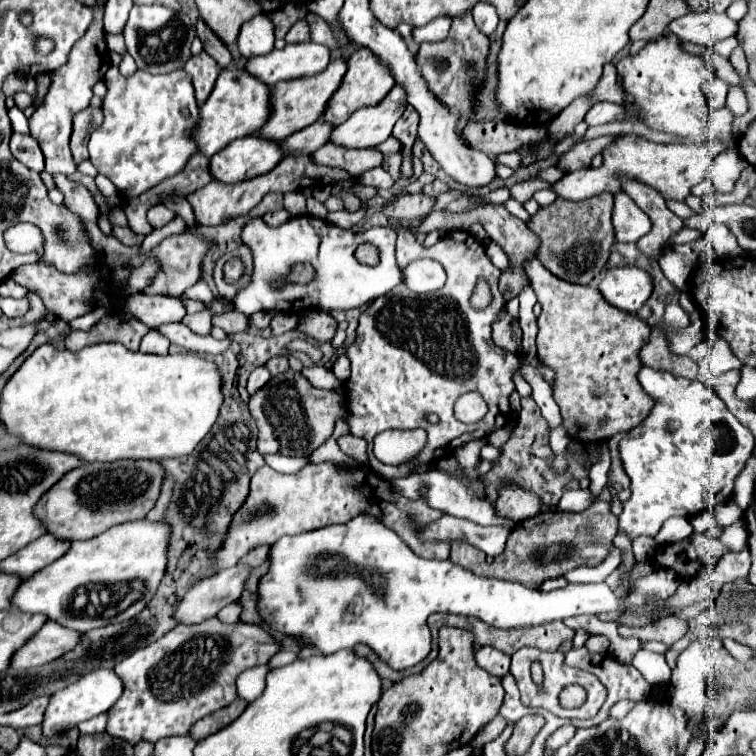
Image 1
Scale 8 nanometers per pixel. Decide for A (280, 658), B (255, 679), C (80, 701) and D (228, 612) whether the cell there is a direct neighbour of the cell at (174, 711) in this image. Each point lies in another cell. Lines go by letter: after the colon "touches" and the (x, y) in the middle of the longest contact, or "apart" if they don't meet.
A: touches (273, 655)
B: touches (241, 673)
C: touches (123, 688)
D: touches (226, 622)

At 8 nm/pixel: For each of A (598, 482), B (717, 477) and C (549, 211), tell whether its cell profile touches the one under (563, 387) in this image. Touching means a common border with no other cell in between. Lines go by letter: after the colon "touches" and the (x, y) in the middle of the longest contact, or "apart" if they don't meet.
A: touches (597, 441)
B: touches (649, 394)
C: touches (559, 277)

